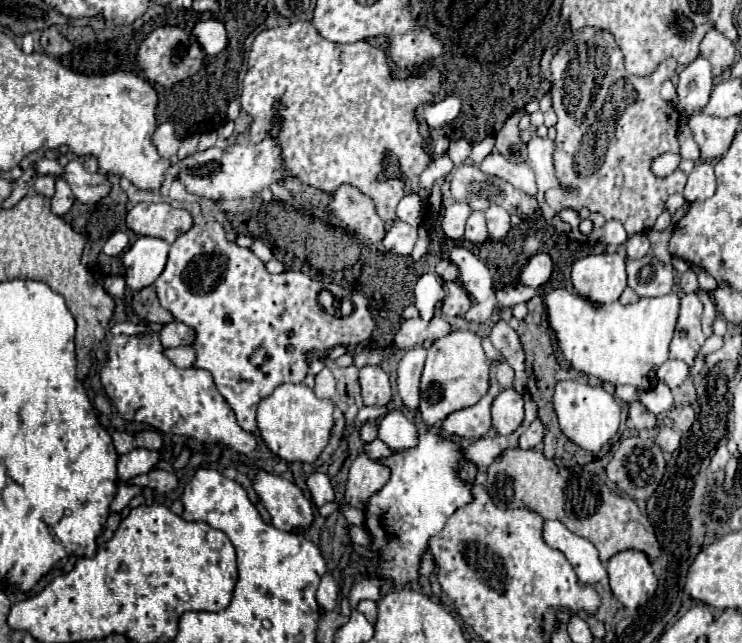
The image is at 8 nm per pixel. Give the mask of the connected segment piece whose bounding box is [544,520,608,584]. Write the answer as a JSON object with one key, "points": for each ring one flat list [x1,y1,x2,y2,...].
{"points":[[544,522,544,540,548,546,560,550,568,558,582,584,598,584,608,576,604,564,598,560,596,546,590,540,570,532,562,522]]}

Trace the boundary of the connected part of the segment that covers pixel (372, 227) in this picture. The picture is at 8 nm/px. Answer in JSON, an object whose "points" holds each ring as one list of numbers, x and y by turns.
{"points":[[340,186,332,194,330,208,338,220,360,234,366,242,380,242,384,238,384,222,376,214,372,200,362,192,356,192,356,188]]}

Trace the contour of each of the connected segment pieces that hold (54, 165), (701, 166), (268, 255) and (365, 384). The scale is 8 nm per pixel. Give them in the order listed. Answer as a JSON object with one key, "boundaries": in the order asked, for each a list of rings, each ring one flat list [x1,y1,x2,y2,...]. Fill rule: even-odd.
{"boundaries":[[[40,158,32,164,32,168,36,170,38,176,60,176,62,172,62,166,58,164,58,160,50,160,50,158]],[[696,162,694,170,688,174,688,182,684,188,686,202,702,202,710,198,716,190,714,166,710,162]],[[254,240,254,244,252,244,252,252,254,252,262,262,272,260,272,250,270,250,264,242,260,242,260,240]],[[364,366,360,370,360,386,366,406,386,406,392,400,390,380,382,366]]]}

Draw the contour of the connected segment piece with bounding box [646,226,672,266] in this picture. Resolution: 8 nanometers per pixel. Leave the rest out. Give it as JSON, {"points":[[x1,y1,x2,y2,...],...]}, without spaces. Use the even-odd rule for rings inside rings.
{"points":[[672,226,666,228,666,230,662,230,662,232,658,232,658,230,648,230,646,236,648,236,650,244,652,244,654,256,656,256,660,262,664,262,666,266,670,266,670,258,672,258,672,256,670,256,670,252,668,252,668,240,670,240,670,236,672,236]]}

